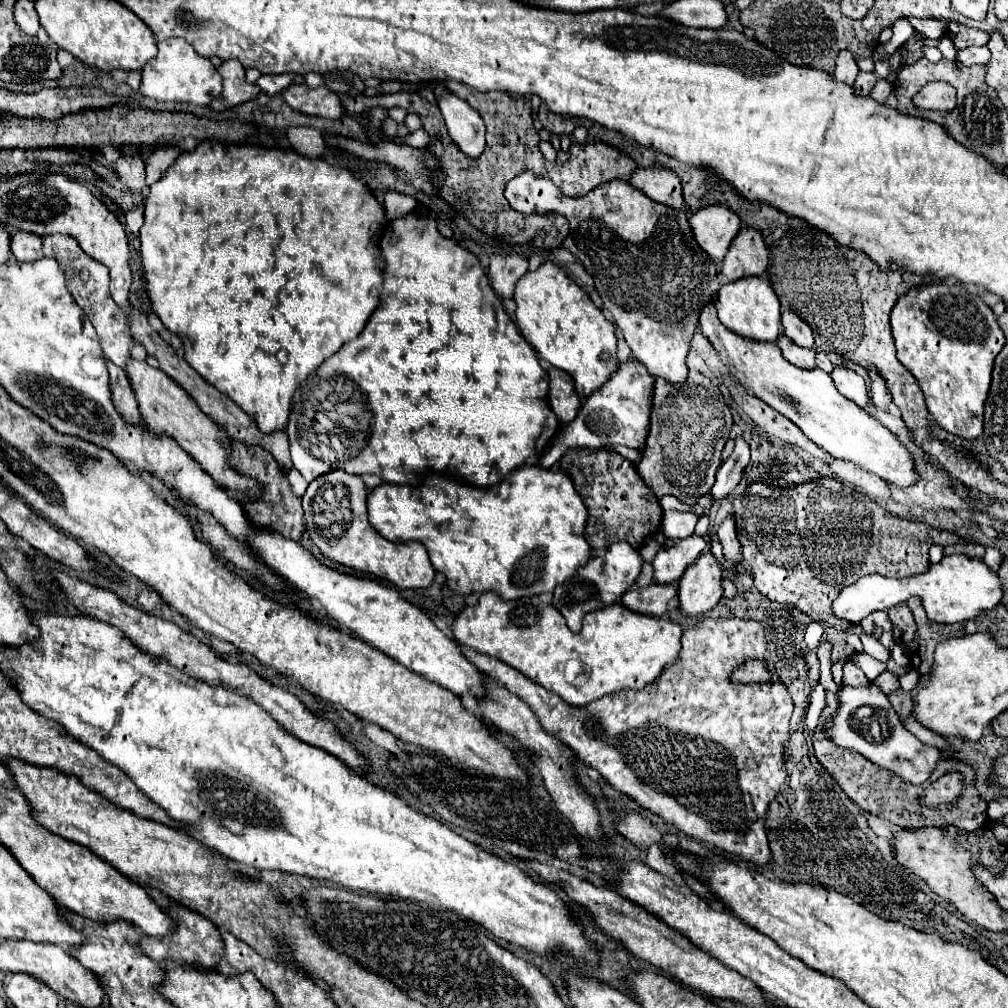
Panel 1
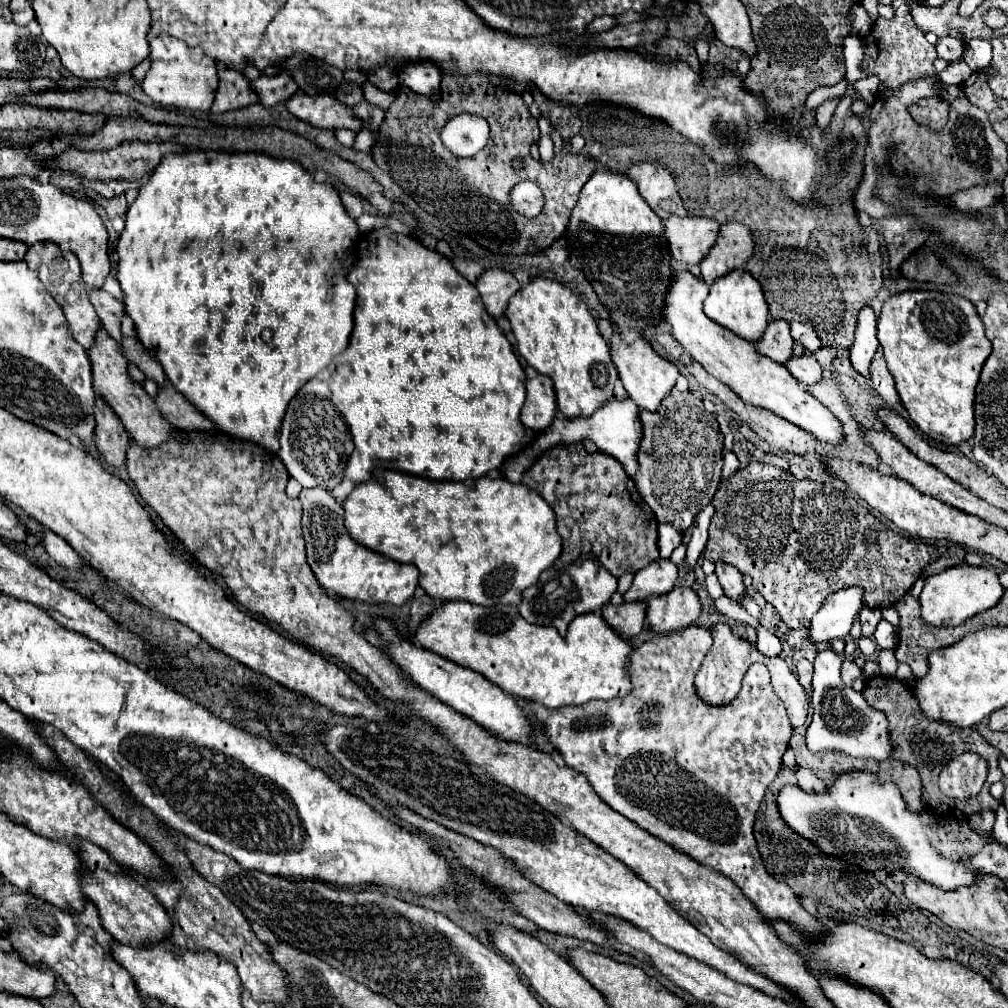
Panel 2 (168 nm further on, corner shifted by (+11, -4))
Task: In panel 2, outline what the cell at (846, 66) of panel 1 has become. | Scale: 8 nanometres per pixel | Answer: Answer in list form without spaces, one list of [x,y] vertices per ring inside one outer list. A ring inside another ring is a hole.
[[[834,98],[834,100],[828,100],[822,106],[818,106],[818,110],[816,110],[816,124],[818,124],[818,128],[822,132],[826,132],[826,128],[830,126],[834,110],[836,110],[836,104],[838,104],[838,100]]]

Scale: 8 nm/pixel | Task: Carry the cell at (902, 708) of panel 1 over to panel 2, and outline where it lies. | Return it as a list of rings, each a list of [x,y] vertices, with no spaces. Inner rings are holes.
[[[874,676],[874,678],[866,678],[864,680],[864,690],[862,696],[866,698],[866,702],[884,712],[888,718],[888,734],[892,740],[892,758],[906,762],[910,766],[914,766],[920,772],[922,778],[922,800],[928,802],[930,808],[934,808],[940,814],[946,816],[956,816],[966,820],[972,812],[976,810],[984,810],[984,808],[998,808],[998,802],[992,796],[980,796],[980,798],[968,798],[968,800],[956,800],[956,798],[946,798],[940,788],[938,788],[938,776],[940,770],[944,768],[944,764],[948,764],[948,760],[956,758],[958,754],[964,754],[966,750],[972,750],[976,754],[982,756],[996,756],[1000,754],[994,746],[990,746],[978,732],[970,732],[966,734],[966,730],[974,730],[974,728],[956,728],[954,724],[944,724],[944,720],[928,720],[924,716],[924,712],[918,708],[918,700],[912,694],[910,686],[900,682],[894,676]]]

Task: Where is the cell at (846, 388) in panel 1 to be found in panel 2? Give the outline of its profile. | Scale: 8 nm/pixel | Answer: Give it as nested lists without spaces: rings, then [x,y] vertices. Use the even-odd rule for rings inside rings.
[[[790,356],[784,366],[788,366],[788,372],[792,372],[800,384],[816,384],[822,380],[822,368],[812,356]]]

